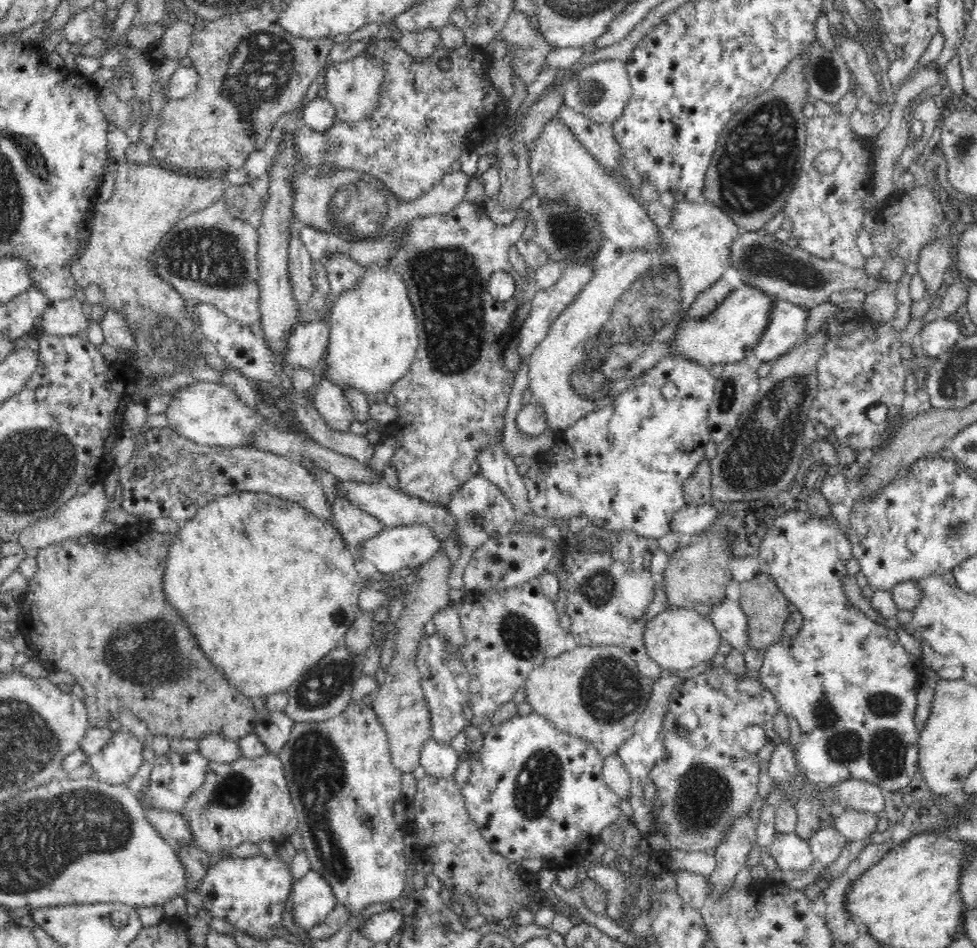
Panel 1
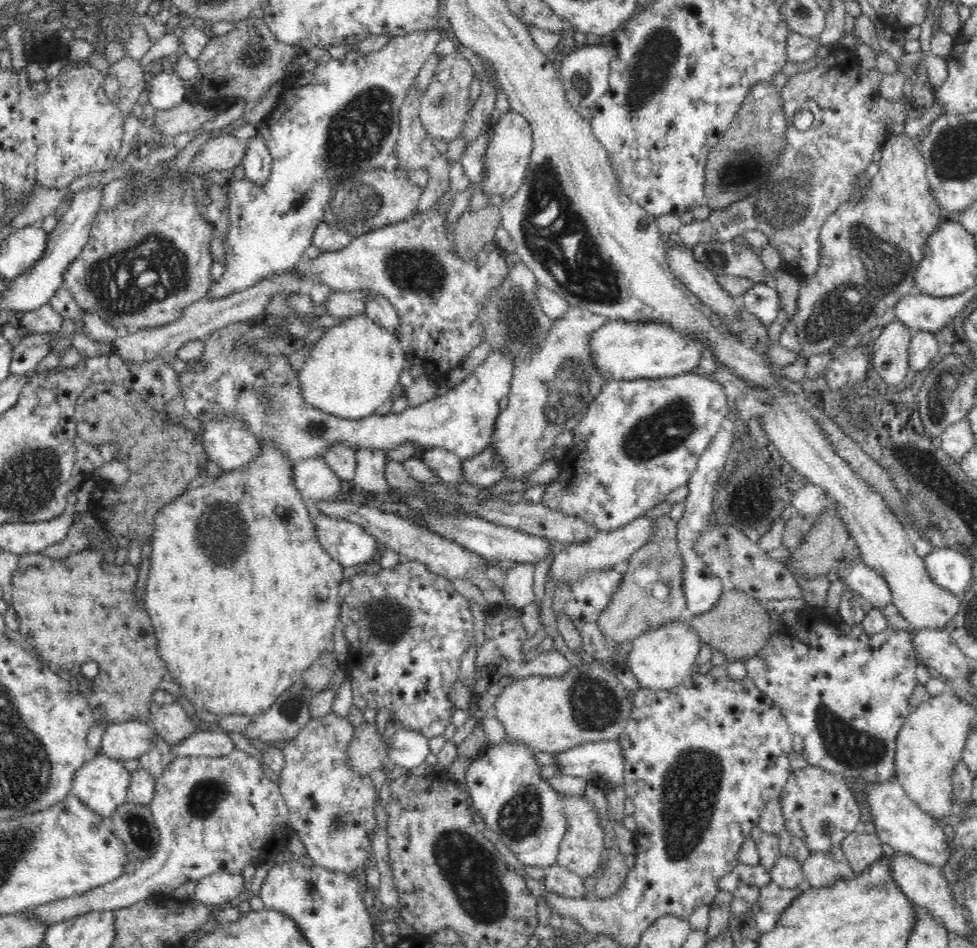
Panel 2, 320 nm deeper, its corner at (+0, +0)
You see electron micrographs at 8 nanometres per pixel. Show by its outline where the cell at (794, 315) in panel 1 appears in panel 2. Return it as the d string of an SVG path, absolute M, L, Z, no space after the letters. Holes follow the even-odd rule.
M752 283L752 286L740 298L743 299L743 306L756 315L766 329L774 320L781 320L781 302L775 286Z

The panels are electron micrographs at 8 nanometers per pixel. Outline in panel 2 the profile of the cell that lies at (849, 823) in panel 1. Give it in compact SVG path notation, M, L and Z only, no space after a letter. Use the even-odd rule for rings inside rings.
M862 830L850 833L841 844L844 857L856 874L862 873L874 862L883 858L882 841L877 833L868 834Z

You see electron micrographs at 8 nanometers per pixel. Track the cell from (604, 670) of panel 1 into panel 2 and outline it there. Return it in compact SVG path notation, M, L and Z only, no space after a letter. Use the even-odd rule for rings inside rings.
M584 659L584 664L581 665L580 668L572 667L563 676L548 678L541 675L532 675L523 679L518 679L517 681L512 681L512 683L504 687L502 692L496 697L493 715L502 723L504 729L506 729L505 736L507 738L513 739L515 742L523 742L526 746L536 751L559 753L560 751L568 750L569 748L581 745L585 742L600 742L617 739L626 730L626 726L628 726L631 710L632 698L630 698L630 691L620 683L620 680L616 677L616 670L606 671L604 667L600 667L597 663L594 664L593 659Z

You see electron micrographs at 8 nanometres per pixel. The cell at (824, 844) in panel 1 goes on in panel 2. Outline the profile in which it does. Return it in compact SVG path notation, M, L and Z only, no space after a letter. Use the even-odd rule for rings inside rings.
M829 852L810 853L802 867L803 875L811 888L834 886L834 882L842 879L843 876L838 873L836 863Z

